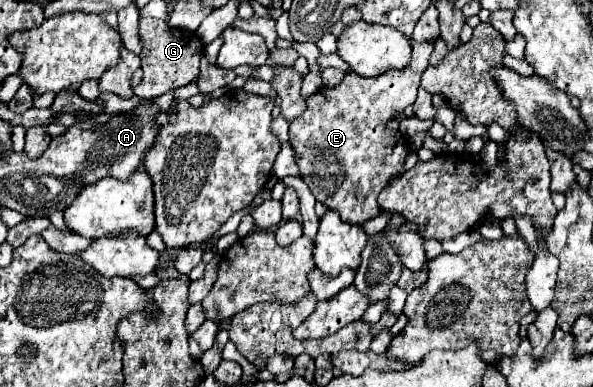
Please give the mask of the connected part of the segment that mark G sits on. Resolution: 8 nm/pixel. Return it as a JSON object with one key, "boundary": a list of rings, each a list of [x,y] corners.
{"boundary":[[[140,18],[140,36],[144,40],[144,50],[140,56],[144,76],[142,82],[134,88],[138,98],[158,98],[172,88],[190,84],[194,76],[198,76],[204,44],[194,32],[174,28],[168,22],[158,22],[156,18]]]}

